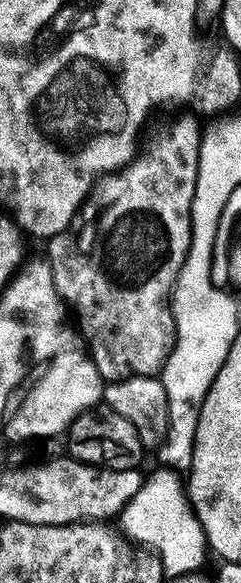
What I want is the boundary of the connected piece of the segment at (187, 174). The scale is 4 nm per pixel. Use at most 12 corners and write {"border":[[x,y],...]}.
{"border":[[200,132],[99,179],[50,273],[104,378],[174,346]]}

